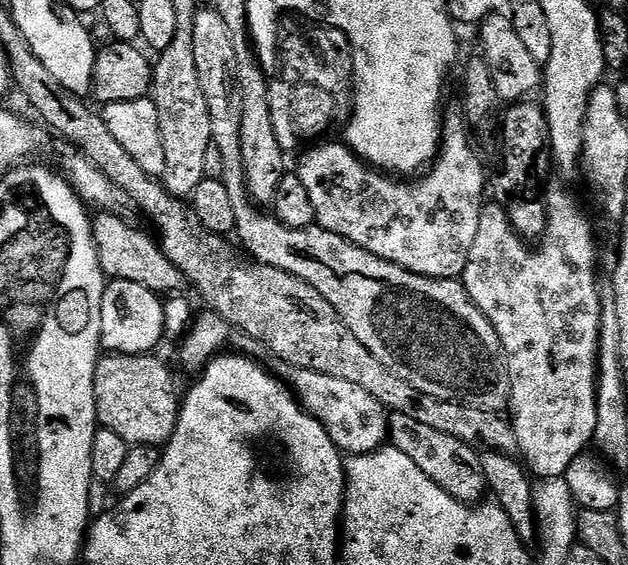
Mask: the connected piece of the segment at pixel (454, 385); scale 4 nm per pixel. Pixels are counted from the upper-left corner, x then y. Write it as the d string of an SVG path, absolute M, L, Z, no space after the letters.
M251 199L236 200L236 211L232 214L234 217L234 232L235 235L240 235L240 240L244 243L245 250L249 252L245 253L253 261L265 264L266 266L274 266L286 274L294 274L294 278L302 278L302 282L314 286L314 290L318 290L318 294L322 294L322 298L326 298L326 302L330 302L330 306L334 306L334 310L338 310L338 314L346 322L346 326L350 326L350 330L354 336L370 350L370 354L374 354L374 358L378 358L378 362L390 366L390 370L394 370L394 374L398 374L403 380L410 382L410 386L414 386L414 390L418 390L422 394L430 394L430 398L438 398L442 402L476 404L478 400L476 395L483 388L496 388L507 378L508 360L504 357L506 342L500 336L500 331L494 327L486 314L483 313L483 310L478 307L473 293L469 289L467 292L460 285L461 281L459 279L432 280L428 276L419 276L402 266L394 266L394 262L386 262L374 254L370 254L370 250L362 250L362 246L354 246L354 242L350 242L344 236L339 236L336 232L321 230L317 236L311 236L313 234L311 231L302 228L288 228L286 225L280 223L275 215L263 216L259 211L261 209Z

